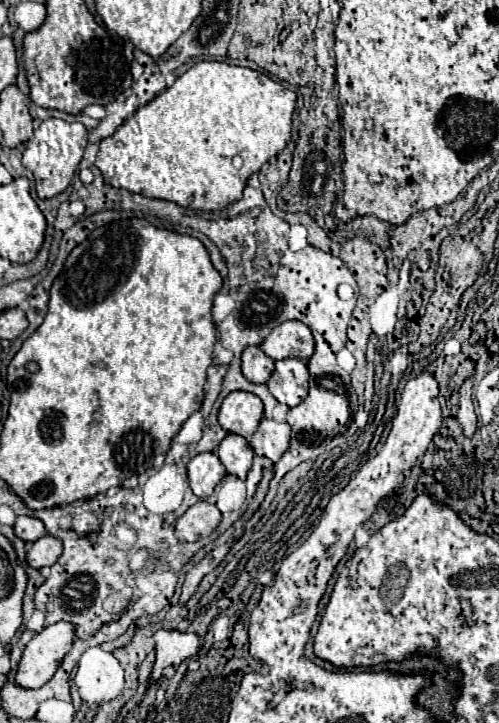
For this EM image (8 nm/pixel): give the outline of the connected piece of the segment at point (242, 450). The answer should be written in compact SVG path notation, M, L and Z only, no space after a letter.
M228 433L218 447L218 457L230 475L246 479L246 473L252 467L254 451L242 435Z

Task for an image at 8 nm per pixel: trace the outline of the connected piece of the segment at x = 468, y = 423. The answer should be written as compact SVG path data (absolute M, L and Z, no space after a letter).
M466 379L460 387L460 411L458 411L458 421L464 429L464 435L470 437L478 429L476 425L476 413L474 413L474 401L472 401L472 389L474 381Z

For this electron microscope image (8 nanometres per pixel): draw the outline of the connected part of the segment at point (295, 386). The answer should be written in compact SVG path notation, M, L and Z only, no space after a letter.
M302 359L276 361L276 369L266 385L280 403L296 407L308 395L308 367Z

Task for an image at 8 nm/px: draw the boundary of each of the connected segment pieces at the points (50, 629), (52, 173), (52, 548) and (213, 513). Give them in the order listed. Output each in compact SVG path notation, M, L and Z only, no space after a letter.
M66 621L48 625L42 633L38 633L22 653L16 685L24 689L38 689L50 681L64 655L70 651L72 639L74 625Z
M46 119L40 123L38 129L34 129L34 135L28 141L26 151L22 155L22 165L34 173L36 191L38 191L40 199L54 197L70 185L70 181L78 169L78 163L82 159L86 141L88 141L88 137L86 137L86 129L82 123L68 123L62 119Z
M44 535L42 539L38 539L36 543L30 545L28 553L26 553L26 563L34 569L42 569L42 567L52 567L56 563L56 559L62 553L62 541L58 541L56 537Z
M198 501L176 521L176 537L180 541L198 541L208 537L220 523L222 513L208 501Z

